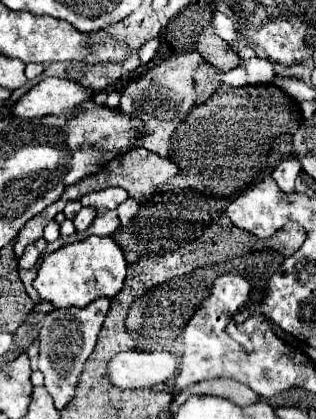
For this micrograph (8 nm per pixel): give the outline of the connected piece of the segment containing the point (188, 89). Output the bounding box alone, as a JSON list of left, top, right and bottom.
[119,52,205,158]

